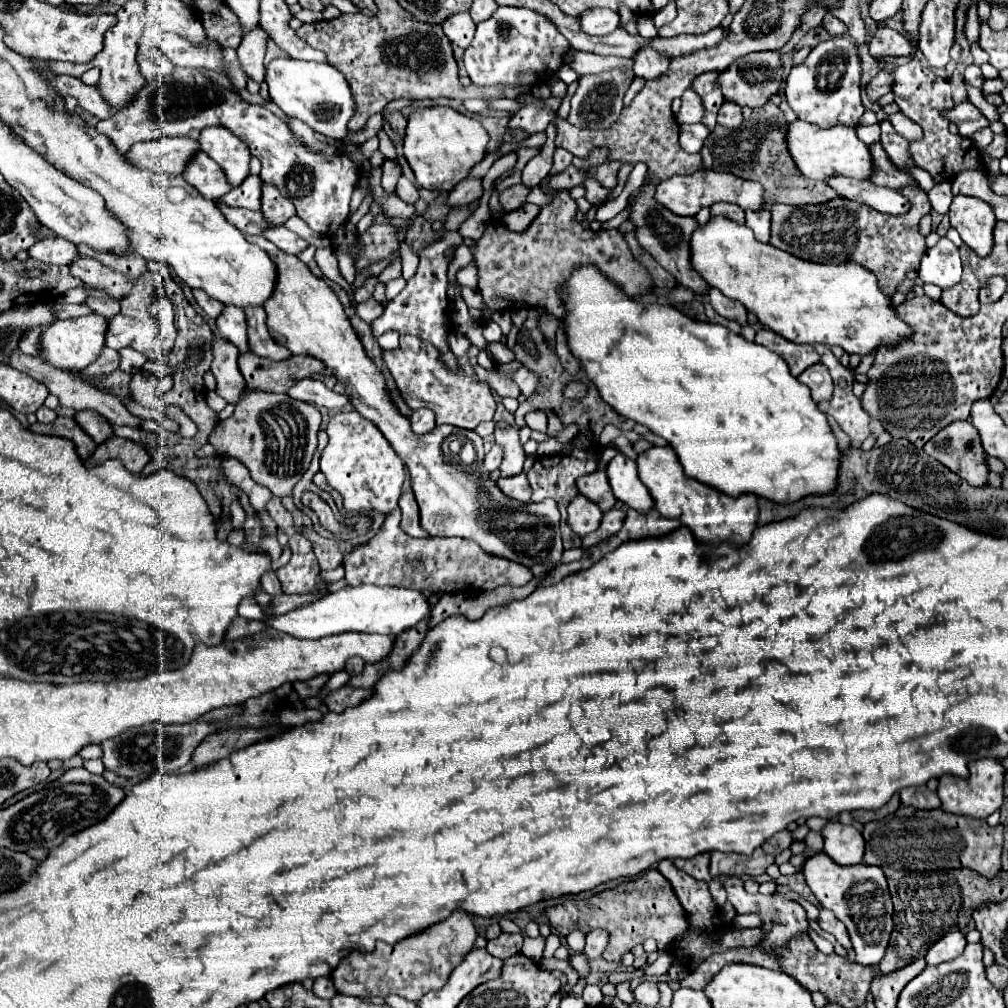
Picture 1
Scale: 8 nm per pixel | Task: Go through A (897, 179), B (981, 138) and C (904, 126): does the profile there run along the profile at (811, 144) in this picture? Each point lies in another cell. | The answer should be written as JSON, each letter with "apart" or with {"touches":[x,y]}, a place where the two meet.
{"A":{"touches":[872,162]},"B":"apart","C":"apart"}

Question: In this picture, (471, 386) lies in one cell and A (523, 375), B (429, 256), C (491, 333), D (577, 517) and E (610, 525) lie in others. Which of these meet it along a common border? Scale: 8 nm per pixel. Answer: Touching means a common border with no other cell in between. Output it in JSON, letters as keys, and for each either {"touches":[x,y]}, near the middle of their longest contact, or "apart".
{"A":"apart","B":{"touches":[432,345]},"C":"apart","D":"apart","E":"apart"}

